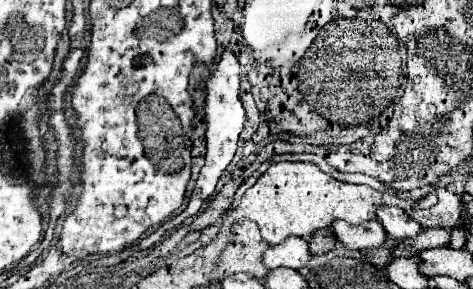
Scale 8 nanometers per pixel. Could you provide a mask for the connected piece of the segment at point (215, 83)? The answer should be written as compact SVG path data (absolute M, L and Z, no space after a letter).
M223 51L215 71L203 83L205 85L205 164L199 173L195 189L191 193L187 209L184 209L179 215L191 217L198 213L201 205L213 195L221 173L225 171L225 167L231 163L231 159L235 155L237 139L239 139L239 133L241 133L243 121L245 121L245 109L239 99L239 69L241 69L241 65L237 61L237 57L231 51Z

